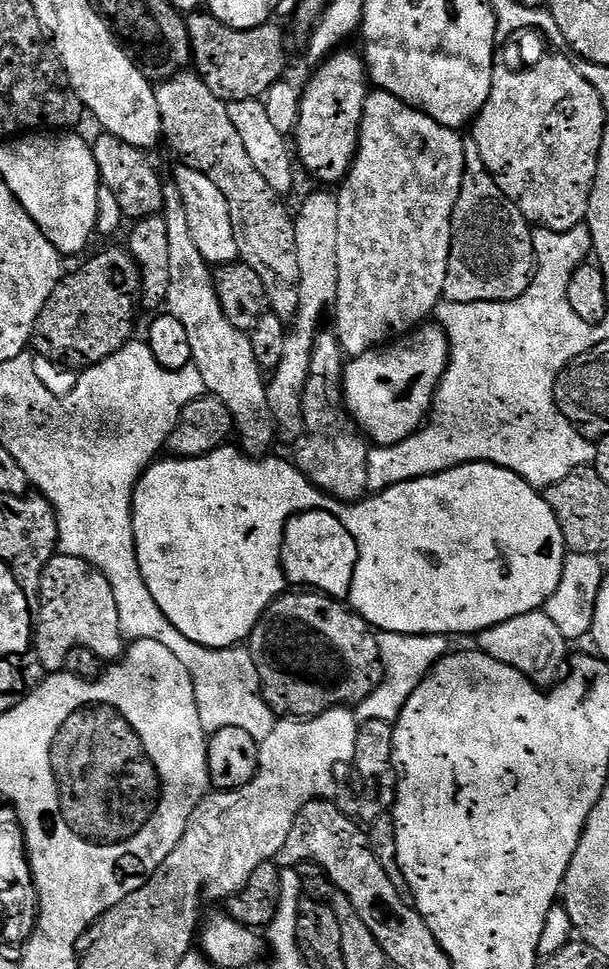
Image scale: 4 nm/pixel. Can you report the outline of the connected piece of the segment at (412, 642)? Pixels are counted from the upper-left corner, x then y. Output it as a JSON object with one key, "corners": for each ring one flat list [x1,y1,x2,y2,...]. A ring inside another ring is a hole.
{"corners":[[380,632,376,637,380,651,379,667,382,675,377,686,362,703,355,705,354,711,360,724,387,720,394,722,402,714,406,702,414,694,429,670,437,664,442,657,449,655,449,637,446,636,407,636,393,632]]}

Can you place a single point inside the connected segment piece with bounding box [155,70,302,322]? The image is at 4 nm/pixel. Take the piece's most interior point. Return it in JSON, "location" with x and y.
{"location":[196,123]}

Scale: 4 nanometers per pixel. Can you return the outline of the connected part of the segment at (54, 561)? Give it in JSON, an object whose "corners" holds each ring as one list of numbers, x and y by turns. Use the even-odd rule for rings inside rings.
{"corners":[[53,555,40,579,40,603,34,612,35,659,40,659,41,666,48,668,44,670,60,670,63,669,64,659,71,648,85,648,101,661,108,662,119,657,125,647,126,637,118,622,118,602,114,602,114,590,110,590,110,582,106,582,104,575,82,558]]}

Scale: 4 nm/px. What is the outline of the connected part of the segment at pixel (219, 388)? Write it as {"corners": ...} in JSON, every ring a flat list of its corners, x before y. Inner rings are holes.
{"corners":[[175,183,164,186,163,218,168,228,170,242,170,286,166,301,167,311,182,326,190,338,192,364,202,374,205,389,217,396,226,406,235,431,240,432,239,447,248,455,263,457,272,448,276,440,277,413,270,410,268,386,265,373,250,350,248,333,243,328,234,326,222,310,222,302,216,293,216,281,208,259,198,250,194,234,190,234,190,221,186,218,186,206,182,204,182,194]]}

